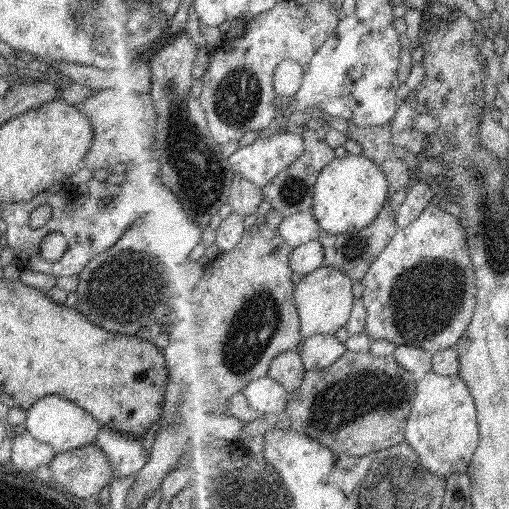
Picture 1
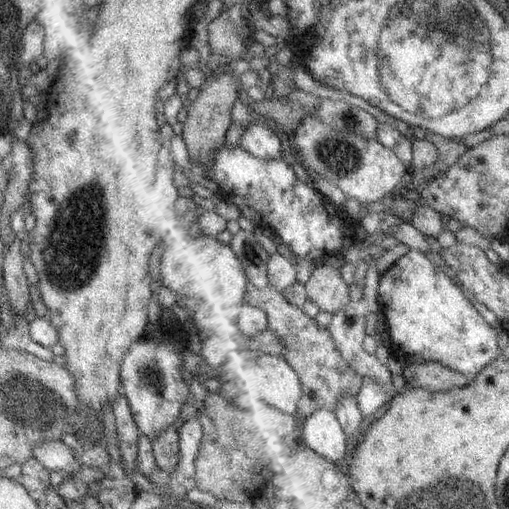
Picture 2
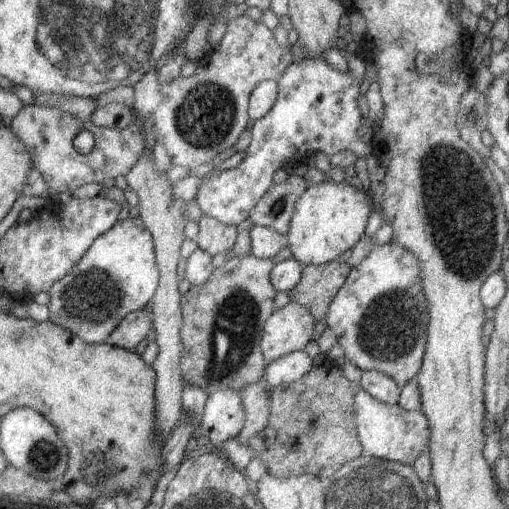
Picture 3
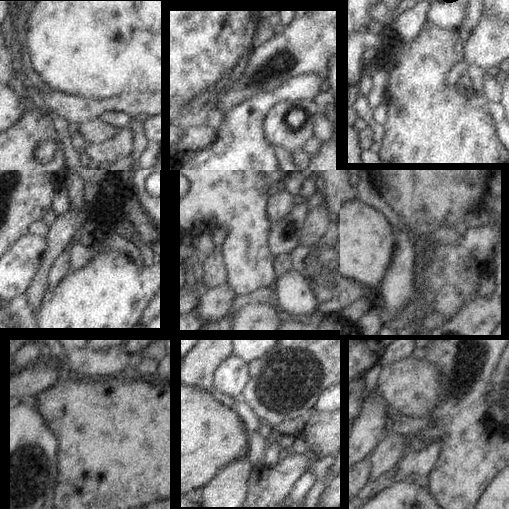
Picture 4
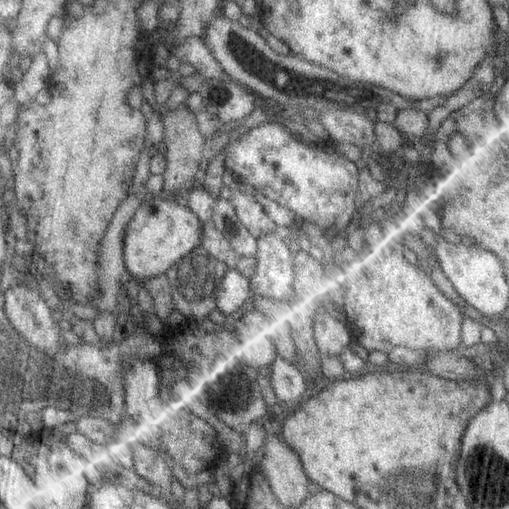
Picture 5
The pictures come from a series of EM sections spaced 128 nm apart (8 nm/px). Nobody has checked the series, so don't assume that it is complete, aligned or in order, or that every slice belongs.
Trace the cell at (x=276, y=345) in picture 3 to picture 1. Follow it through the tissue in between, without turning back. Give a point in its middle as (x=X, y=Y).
(x=324, y=298)

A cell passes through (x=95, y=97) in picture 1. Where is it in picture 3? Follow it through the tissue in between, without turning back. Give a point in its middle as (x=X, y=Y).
(x=47, y=133)

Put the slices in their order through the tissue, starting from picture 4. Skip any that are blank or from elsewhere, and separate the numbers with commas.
4, 5, 2, 3, 1

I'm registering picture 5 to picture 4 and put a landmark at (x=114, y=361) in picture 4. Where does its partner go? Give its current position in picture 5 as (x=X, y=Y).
(x=398, y=365)

